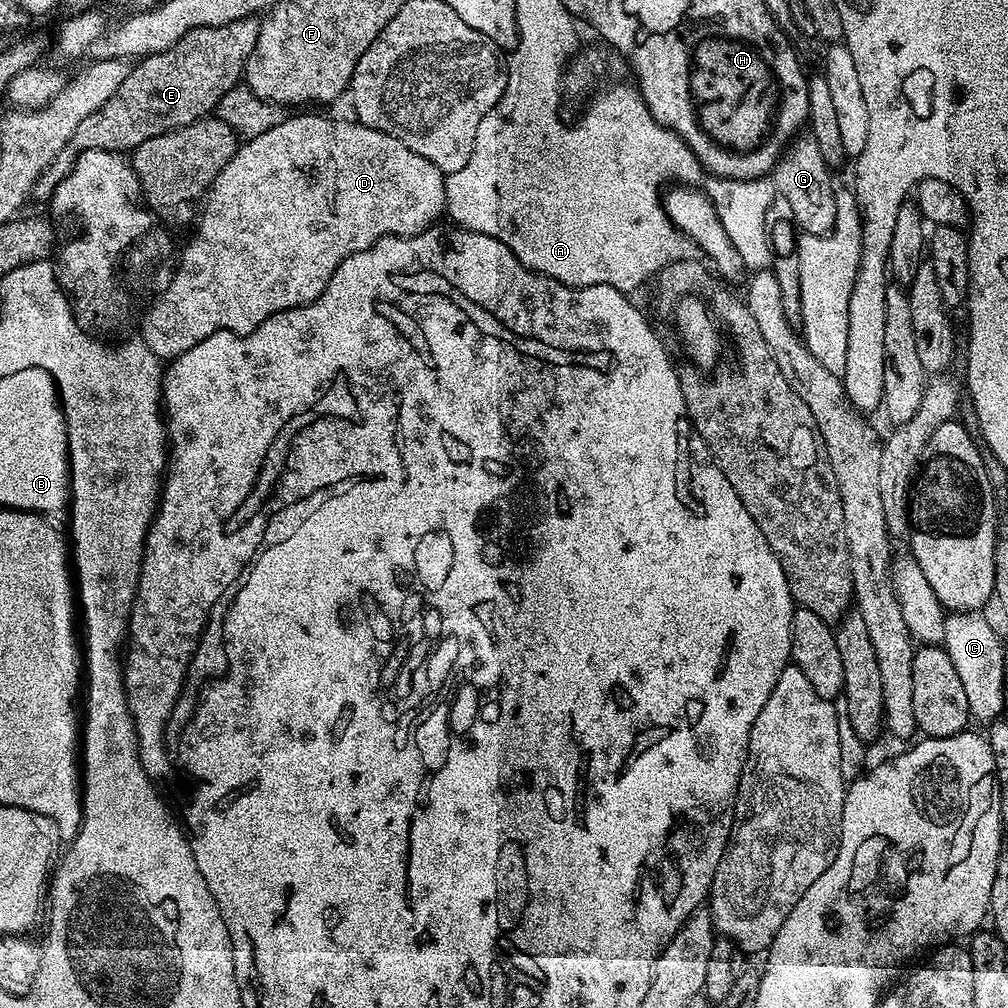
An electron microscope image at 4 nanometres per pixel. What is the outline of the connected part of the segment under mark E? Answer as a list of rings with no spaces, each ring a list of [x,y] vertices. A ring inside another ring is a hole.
[[[249,15],[243,20],[232,21],[226,25],[192,29],[165,52],[154,53],[133,63],[129,76],[122,82],[122,86],[113,94],[113,97],[88,118],[83,119],[78,125],[74,138],[70,138],[70,142],[60,151],[58,158],[40,175],[32,196],[35,199],[47,201],[52,191],[72,173],[72,169],[76,166],[76,159],[86,150],[106,150],[128,154],[132,149],[142,146],[142,142],[147,142],[150,138],[158,138],[158,134],[166,134],[170,130],[181,128],[195,120],[204,119],[219,105],[220,99],[228,91],[241,83],[244,64],[258,42],[259,29],[260,20],[255,15]]]

